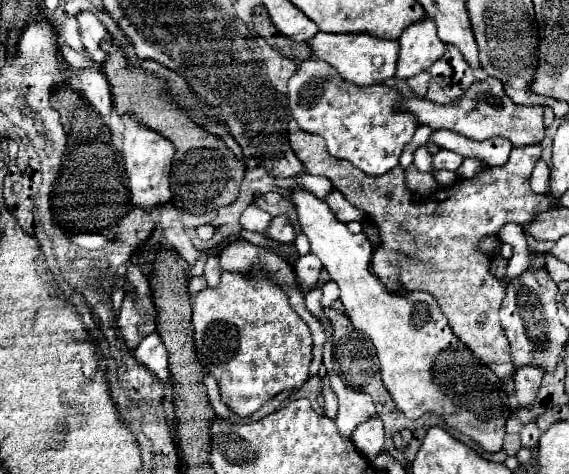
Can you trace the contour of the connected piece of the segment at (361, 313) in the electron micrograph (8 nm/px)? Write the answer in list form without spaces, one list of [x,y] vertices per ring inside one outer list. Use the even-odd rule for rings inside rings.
[[[294,189],[292,201],[296,203],[298,209],[298,223],[306,233],[306,237],[310,239],[312,253],[328,269],[330,279],[336,281],[340,287],[340,301],[346,309],[348,319],[356,329],[368,333],[368,337],[372,339],[380,359],[382,383],[388,389],[396,407],[404,411],[404,415],[410,419],[416,419],[426,411],[434,411],[442,415],[450,427],[472,437],[486,451],[500,451],[504,439],[504,423],[508,421],[508,411],[510,411],[508,393],[504,391],[500,379],[492,373],[492,369],[482,365],[472,355],[472,351],[452,333],[452,329],[448,329],[448,321],[442,315],[438,303],[424,291],[390,293],[370,267],[372,245],[364,233],[358,235],[350,233],[346,225],[334,217],[334,213],[328,209],[328,205],[322,199],[314,197],[304,189]]]

